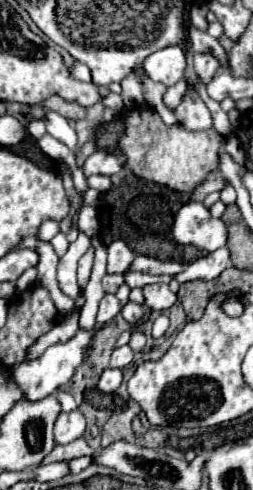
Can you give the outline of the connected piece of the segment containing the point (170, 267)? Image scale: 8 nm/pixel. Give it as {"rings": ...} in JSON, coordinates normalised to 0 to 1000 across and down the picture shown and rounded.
{"rings":[[[542,520],[502,553],[565,553],[565,557],[589,557],[589,561],[692,561],[715,549],[723,549],[723,541],[692,537],[692,533],[628,533],[628,529],[605,529],[605,524]]]}

